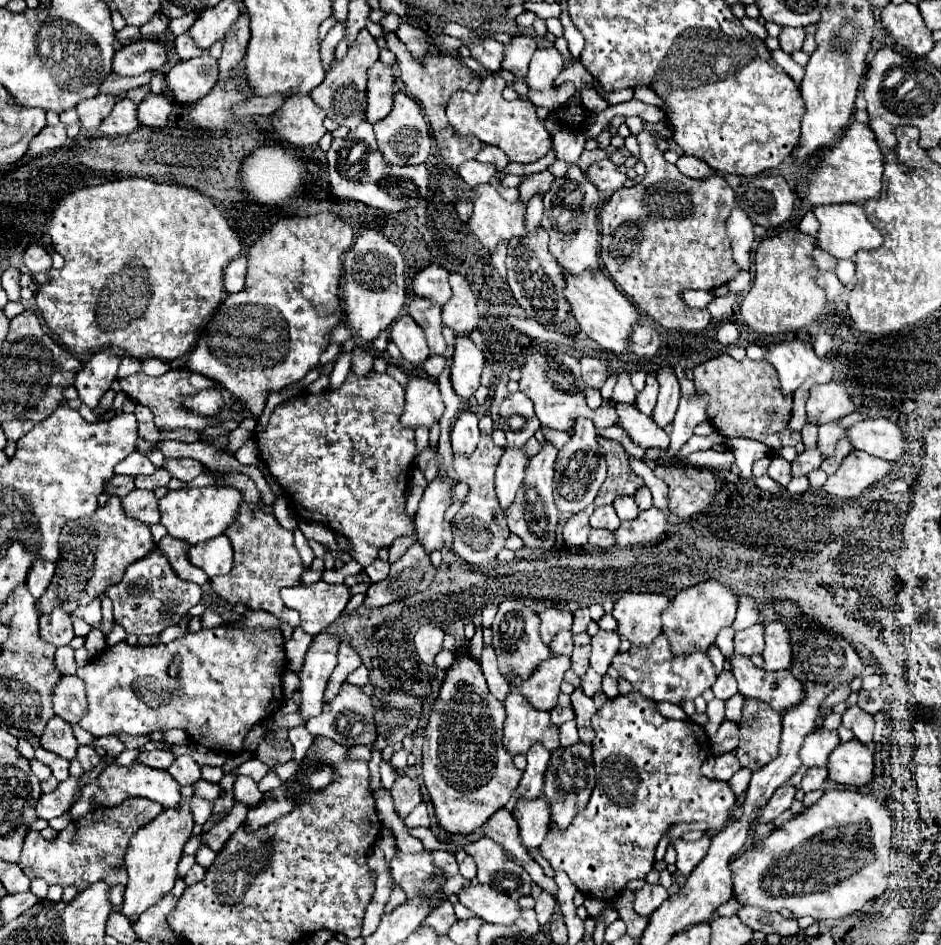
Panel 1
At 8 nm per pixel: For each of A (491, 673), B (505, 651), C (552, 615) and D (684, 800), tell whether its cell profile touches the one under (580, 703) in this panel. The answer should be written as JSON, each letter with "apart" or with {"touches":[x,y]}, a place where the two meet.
{"A":"apart","B":"apart","C":"apart","D":{"touches":[592,727]}}

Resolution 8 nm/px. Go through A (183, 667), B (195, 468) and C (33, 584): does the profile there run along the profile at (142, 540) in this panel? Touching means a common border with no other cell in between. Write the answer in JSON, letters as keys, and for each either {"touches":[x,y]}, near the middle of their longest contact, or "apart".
{"A":"apart","B":"apart","C":{"touches":[49,583]}}

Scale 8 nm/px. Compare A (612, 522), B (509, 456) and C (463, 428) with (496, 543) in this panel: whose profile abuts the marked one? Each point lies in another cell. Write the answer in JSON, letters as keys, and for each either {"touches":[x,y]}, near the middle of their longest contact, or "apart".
{"A":"apart","B":{"touches":[494,481]},"C":{"touches":[472,452]}}

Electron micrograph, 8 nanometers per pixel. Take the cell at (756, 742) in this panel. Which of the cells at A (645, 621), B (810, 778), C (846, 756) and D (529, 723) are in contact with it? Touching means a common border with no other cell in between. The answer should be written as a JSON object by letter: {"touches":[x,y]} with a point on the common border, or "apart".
{"A":"apart","B":"apart","C":"apart","D":"apart"}

